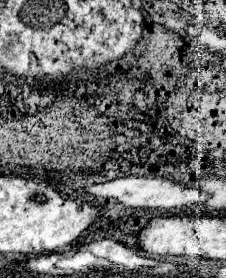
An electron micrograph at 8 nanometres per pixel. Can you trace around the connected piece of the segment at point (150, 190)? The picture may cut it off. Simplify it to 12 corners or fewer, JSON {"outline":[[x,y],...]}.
{"outline":[[124,176],[86,188],[130,208],[172,210],[206,202],[198,186]]}

